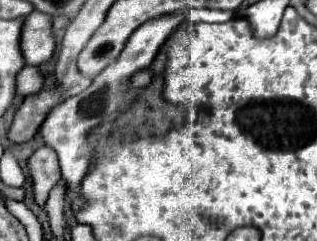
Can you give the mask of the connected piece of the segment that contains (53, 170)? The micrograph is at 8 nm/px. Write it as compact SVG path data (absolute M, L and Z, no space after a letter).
M41 146L27 160L27 168L29 168L29 174L33 178L35 204L45 206L49 192L59 182L59 162L57 162L55 150L49 146Z

